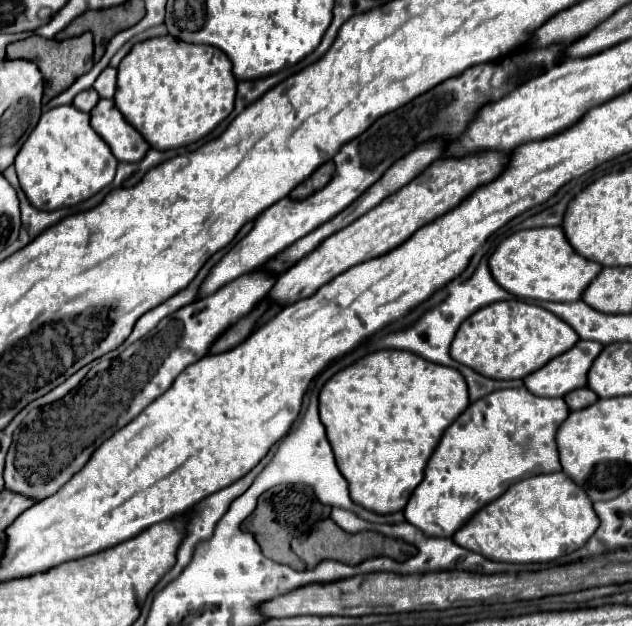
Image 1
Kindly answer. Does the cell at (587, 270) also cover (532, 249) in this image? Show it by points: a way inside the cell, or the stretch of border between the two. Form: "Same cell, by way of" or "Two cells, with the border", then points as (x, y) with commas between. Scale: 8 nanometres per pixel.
Same cell, by way of (584, 278), (552, 269), (541, 251)

